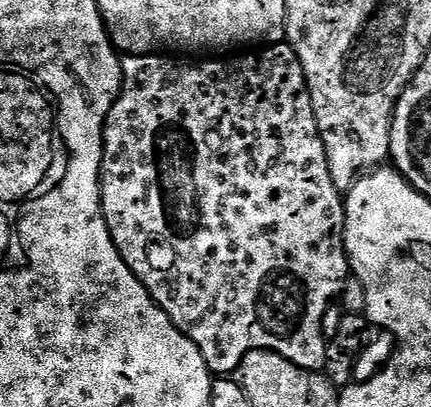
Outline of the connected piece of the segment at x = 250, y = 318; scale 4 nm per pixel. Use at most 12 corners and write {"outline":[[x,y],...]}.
{"outline":[[287,42],[121,56],[101,209],[203,354],[325,366],[345,202]]}

